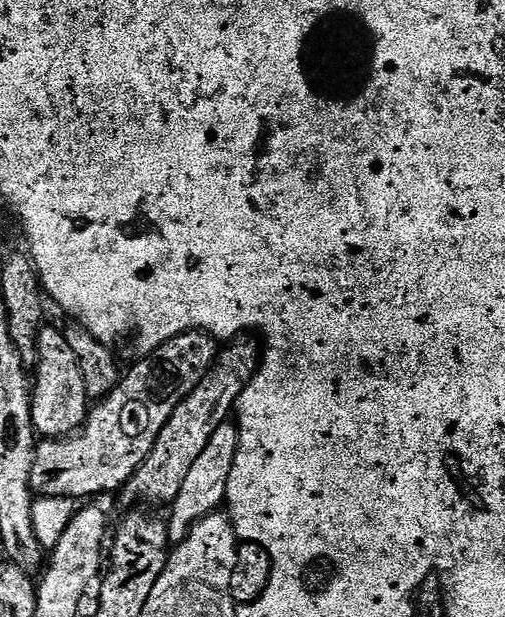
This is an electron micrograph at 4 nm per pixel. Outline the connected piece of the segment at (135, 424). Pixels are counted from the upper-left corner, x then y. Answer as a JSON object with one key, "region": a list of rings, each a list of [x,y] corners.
{"region":[[[183,332],[171,338],[165,344],[153,349],[133,369],[126,371],[117,383],[117,389],[100,401],[101,404],[90,411],[83,427],[72,438],[45,438],[38,443],[37,457],[33,460],[31,484],[38,497],[97,496],[100,492],[117,492],[139,470],[139,466],[151,454],[163,426],[175,414],[175,410],[195,386],[208,374],[219,355],[218,341],[208,332]]]}

